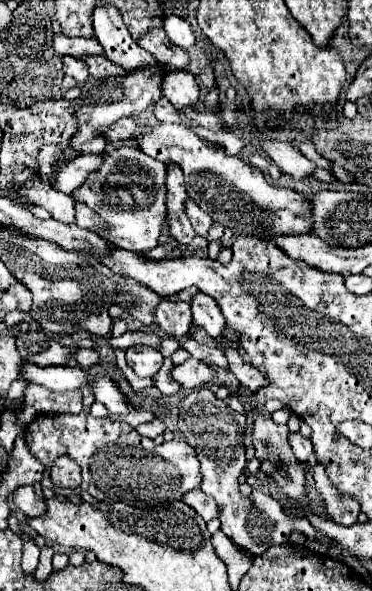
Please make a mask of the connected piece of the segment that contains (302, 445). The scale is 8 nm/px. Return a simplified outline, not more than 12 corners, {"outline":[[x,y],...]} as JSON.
{"outline":[[288,433],[296,459],[306,463],[312,449],[310,439]]}

